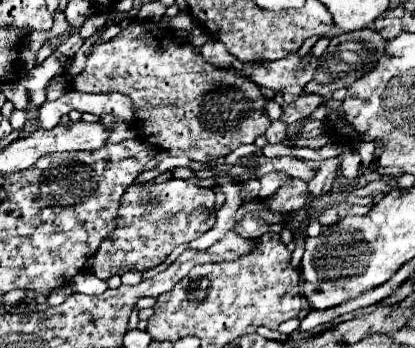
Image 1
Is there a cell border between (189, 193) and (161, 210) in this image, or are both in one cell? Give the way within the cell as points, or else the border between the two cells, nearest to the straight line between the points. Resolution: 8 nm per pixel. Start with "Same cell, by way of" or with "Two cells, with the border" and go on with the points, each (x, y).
Same cell, by way of (177, 205)

